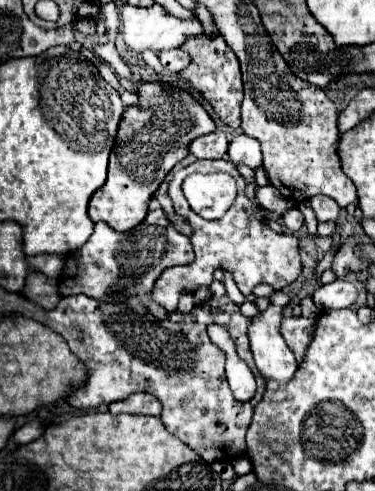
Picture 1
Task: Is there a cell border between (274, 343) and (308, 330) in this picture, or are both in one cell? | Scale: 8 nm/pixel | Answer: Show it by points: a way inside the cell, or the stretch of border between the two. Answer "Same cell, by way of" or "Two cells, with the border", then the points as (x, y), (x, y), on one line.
Two cells, with the border (283, 317), (281, 321), (282, 336), (288, 348), (294, 353), (299, 365)

